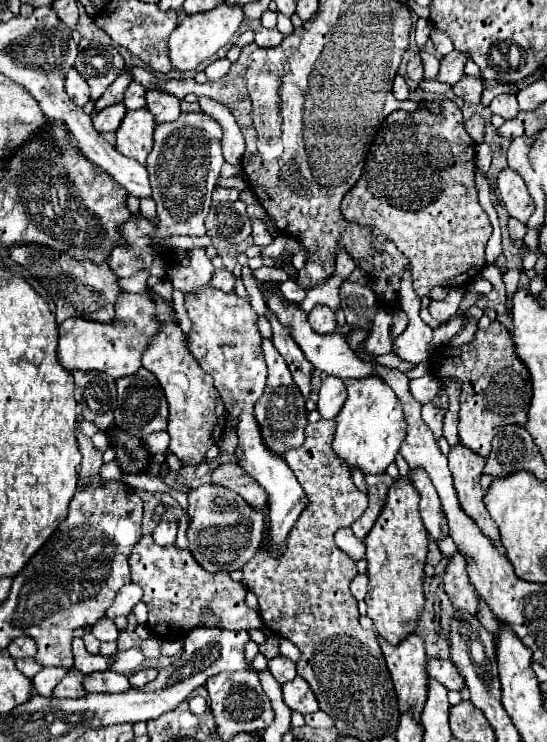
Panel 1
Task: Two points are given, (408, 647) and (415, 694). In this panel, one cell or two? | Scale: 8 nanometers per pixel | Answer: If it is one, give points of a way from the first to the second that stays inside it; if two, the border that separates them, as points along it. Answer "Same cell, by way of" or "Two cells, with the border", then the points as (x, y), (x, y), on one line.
Same cell, by way of (411, 671)

